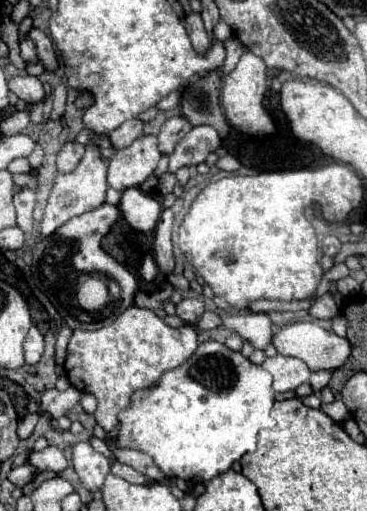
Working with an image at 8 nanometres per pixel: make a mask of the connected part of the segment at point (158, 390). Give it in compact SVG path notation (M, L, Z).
M207 341L201 343L191 359L187 359L183 365L165 371L157 385L149 385L133 393L131 405L117 415L119 431L115 439L109 439L109 443L121 449L127 447L147 453L155 465L171 479L179 477L187 483L205 483L211 477L227 471L245 453L255 451L259 429L273 427L275 423L271 419L271 401L275 403L271 375L261 365L253 365L247 357L227 349L223 343Z

